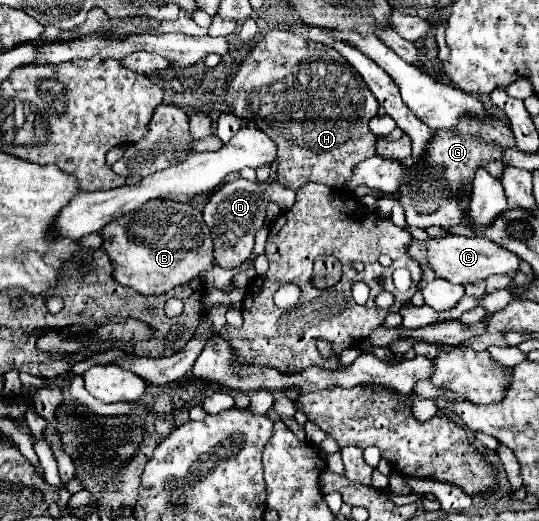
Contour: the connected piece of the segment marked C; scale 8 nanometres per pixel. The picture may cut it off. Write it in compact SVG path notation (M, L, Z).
M449 235L443 239L429 239L427 243L413 241L409 245L409 255L423 265L429 263L437 277L443 277L451 283L477 283L487 279L489 275L509 275L519 269L521 259L509 251L505 251L501 245L485 239L485 237L463 237L463 235Z

